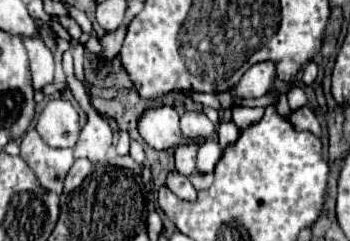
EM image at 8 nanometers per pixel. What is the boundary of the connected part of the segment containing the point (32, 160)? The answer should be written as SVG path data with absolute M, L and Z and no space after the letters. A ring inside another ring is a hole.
M30 128L20 142L20 156L36 172L40 184L56 194L62 194L62 182L68 174L68 168L74 164L72 150L58 150L48 146L42 136Z

